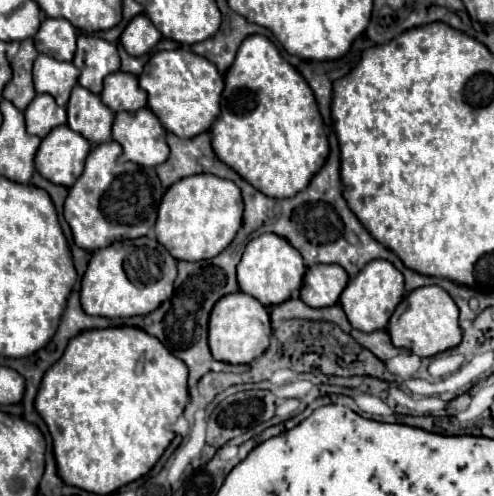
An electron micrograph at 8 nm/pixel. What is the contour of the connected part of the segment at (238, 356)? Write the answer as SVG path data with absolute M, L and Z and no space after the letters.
M244 292L226 294L226 298L220 298L214 304L214 310L210 312L208 344L212 356L220 362L250 364L254 358L266 352L266 348L270 346L270 336L272 336L272 328L270 328L268 310L256 298Z

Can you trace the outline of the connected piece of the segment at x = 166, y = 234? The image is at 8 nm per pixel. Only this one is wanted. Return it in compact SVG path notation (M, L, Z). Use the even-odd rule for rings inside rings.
M194 174L172 184L158 208L158 220L154 226L156 238L176 260L208 260L220 254L236 236L242 224L242 196L240 188L214 174Z

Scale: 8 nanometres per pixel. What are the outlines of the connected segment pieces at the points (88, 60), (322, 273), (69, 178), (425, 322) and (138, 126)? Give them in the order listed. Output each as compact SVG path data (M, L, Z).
M88 34L78 36L78 50L72 62L80 70L78 84L94 94L100 94L102 80L120 68L118 48L102 38Z
M318 264L318 266L310 266L306 270L306 278L302 280L302 288L300 288L300 298L314 308L322 308L322 306L332 306L338 302L344 286L348 284L348 274L346 270L342 270L342 266L338 264Z
M70 126L54 128L36 152L36 170L50 182L70 188L84 170L90 142Z
M422 286L408 292L396 306L386 330L396 348L408 348L422 358L454 348L462 340L462 330L458 326L458 308L448 292L440 286Z
M150 108L118 112L112 128L112 140L124 148L120 156L124 162L130 160L140 166L158 166L170 154L166 130Z

